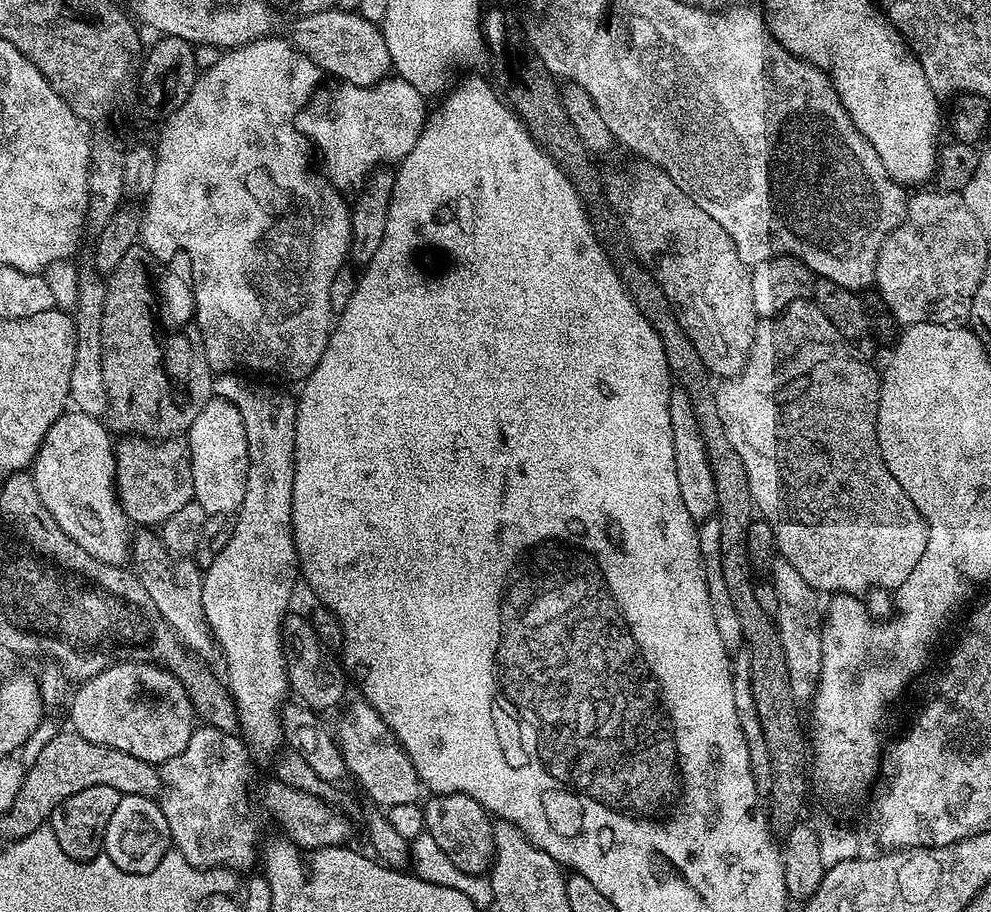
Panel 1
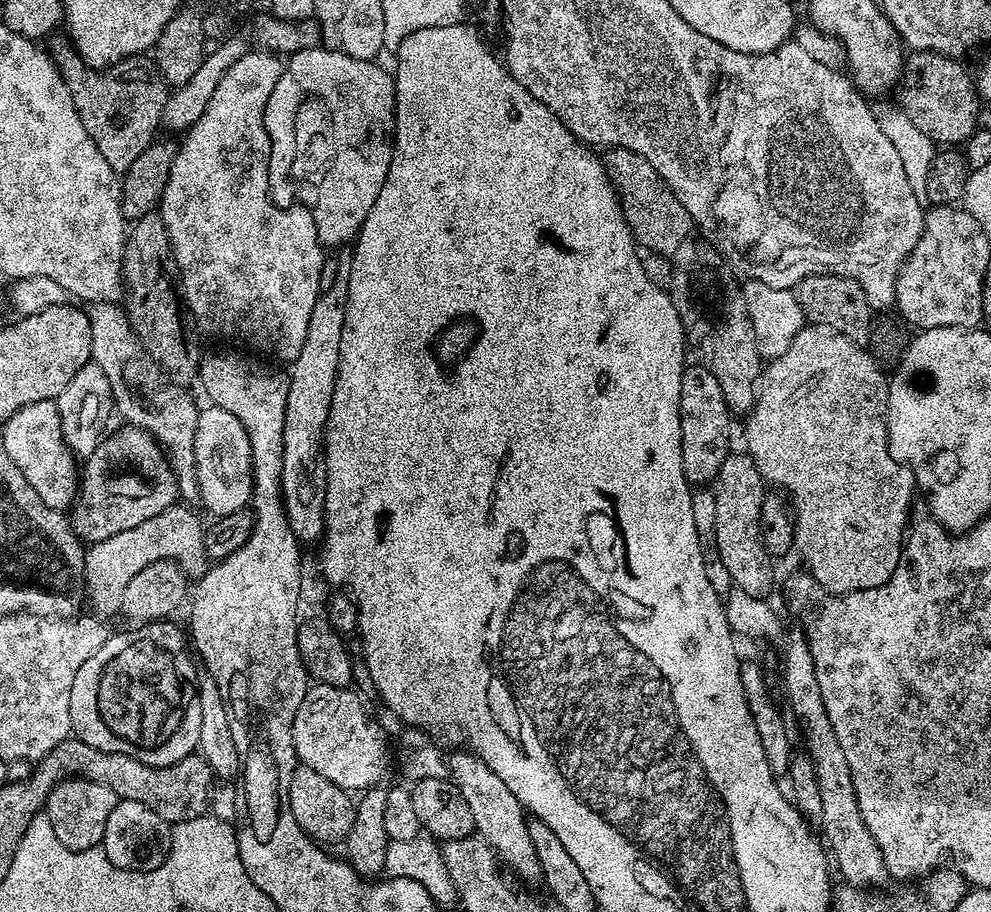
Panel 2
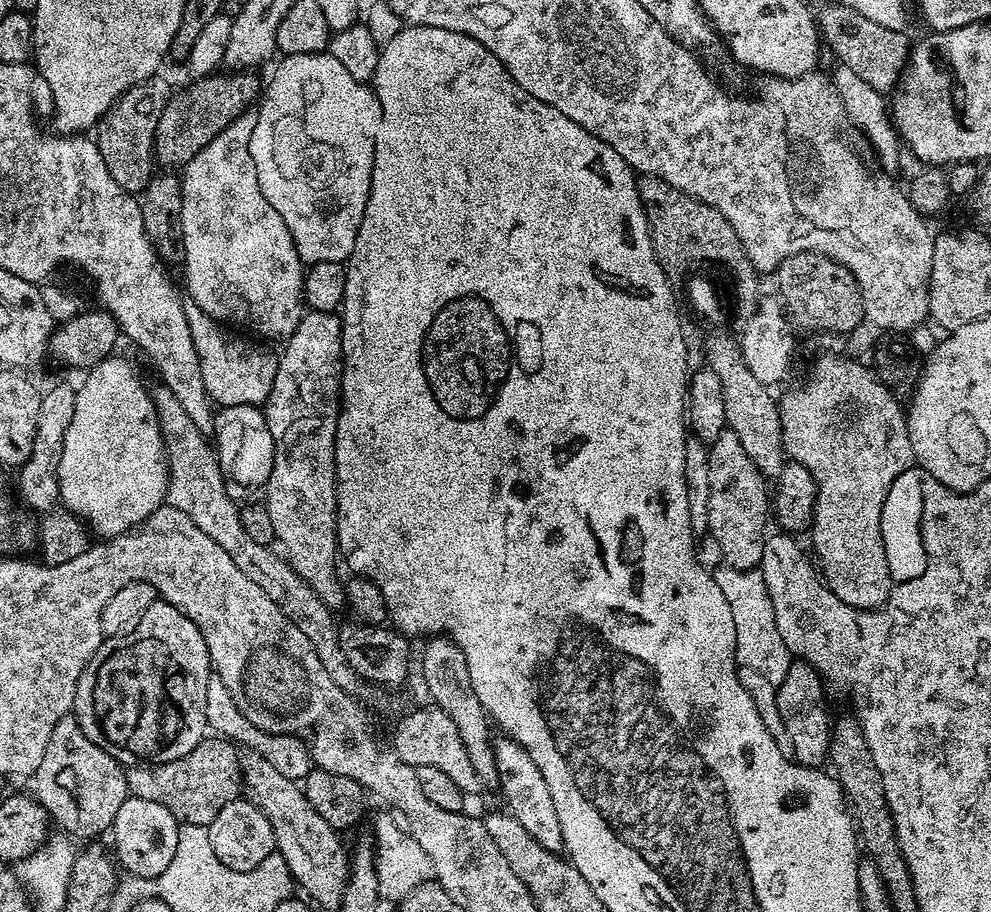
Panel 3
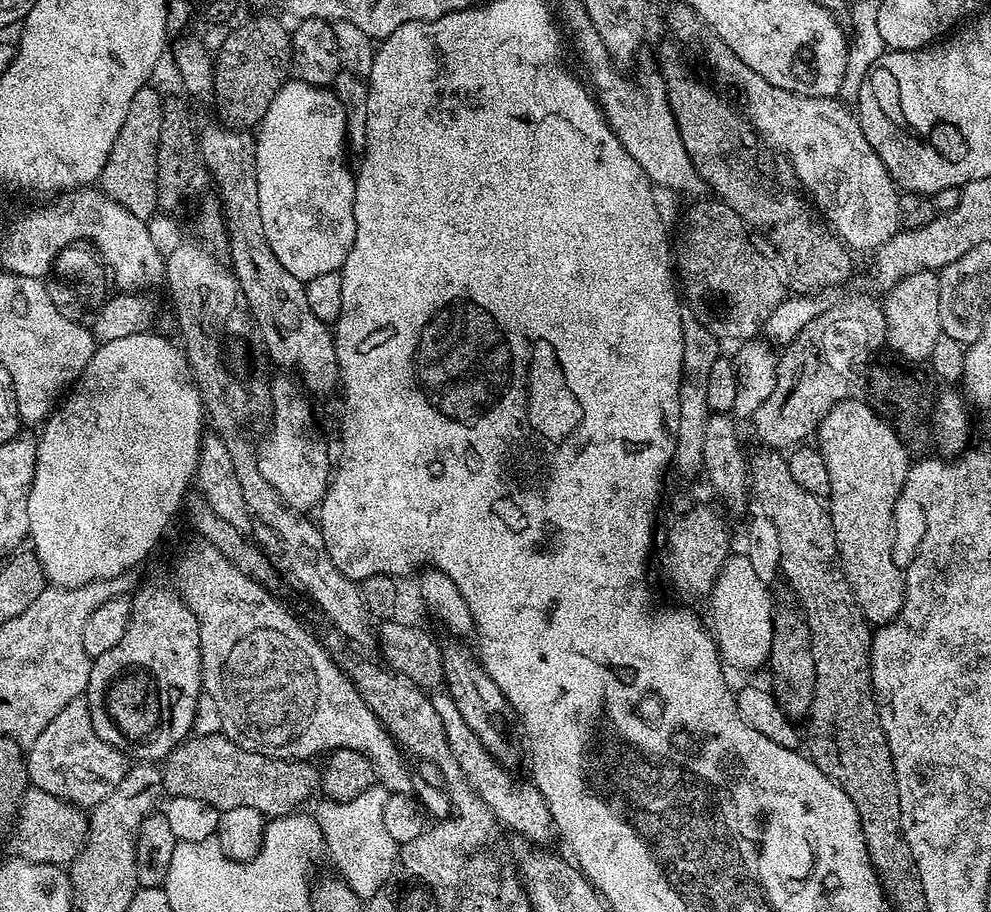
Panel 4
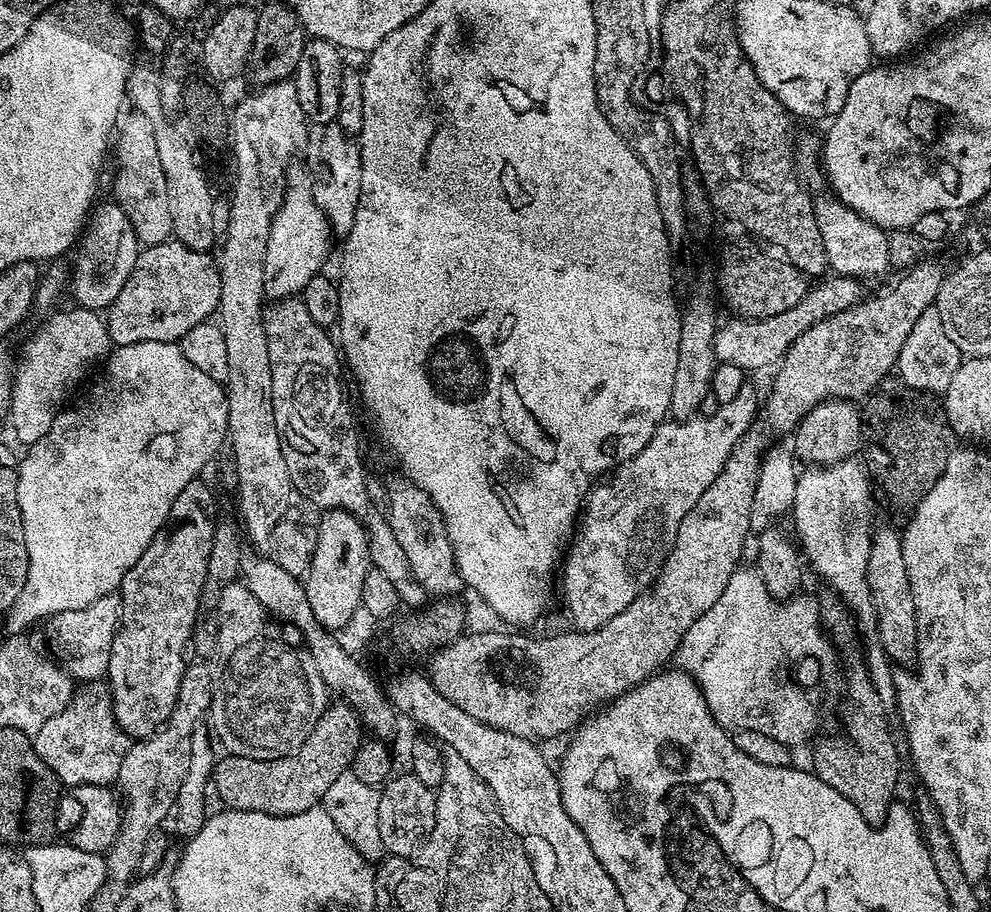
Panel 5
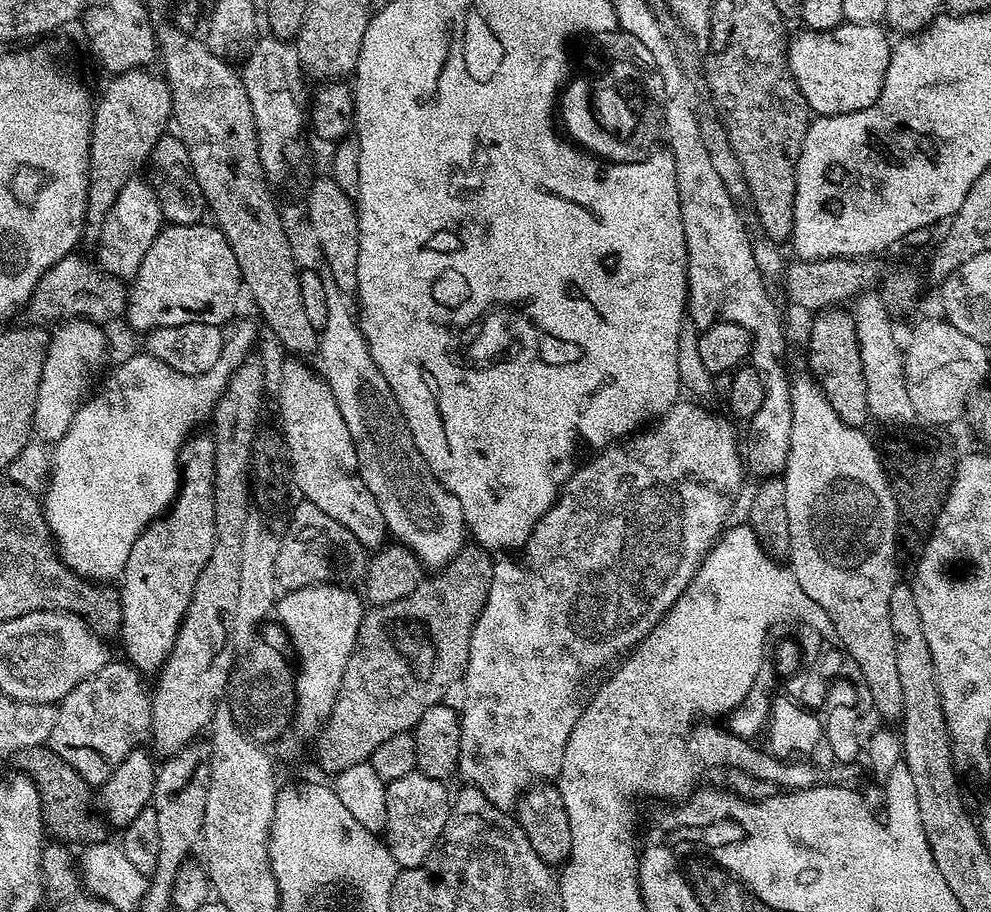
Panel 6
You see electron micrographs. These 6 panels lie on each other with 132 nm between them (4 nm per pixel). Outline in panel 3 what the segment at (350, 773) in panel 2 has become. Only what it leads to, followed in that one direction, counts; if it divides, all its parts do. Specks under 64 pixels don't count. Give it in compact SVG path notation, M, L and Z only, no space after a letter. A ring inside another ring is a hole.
M215 670L210 674L206 684L206 718L209 729L215 735L231 740L238 746L244 744L243 747L247 751L256 752L266 758L266 762L286 778L300 782L313 771L312 757L304 741L292 735L274 735L264 732L260 727L248 722L247 718L237 710L229 690L223 685L222 678Z

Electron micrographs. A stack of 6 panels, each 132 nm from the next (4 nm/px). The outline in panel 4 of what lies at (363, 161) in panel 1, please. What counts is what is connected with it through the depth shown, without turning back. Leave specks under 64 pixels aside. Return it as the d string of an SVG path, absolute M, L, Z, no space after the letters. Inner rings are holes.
M299 78L289 80L282 90L274 96L270 109L263 116L263 122L256 128L256 177L258 178L259 214L262 215L263 234L266 236L270 248L278 262L290 271L290 274L304 283L308 283L321 274L337 272L343 267L350 250L353 248L354 235L357 233L357 224L354 222L354 190L356 181L353 169L349 168L345 112L341 102L329 89L318 89L312 84L302 83Z

